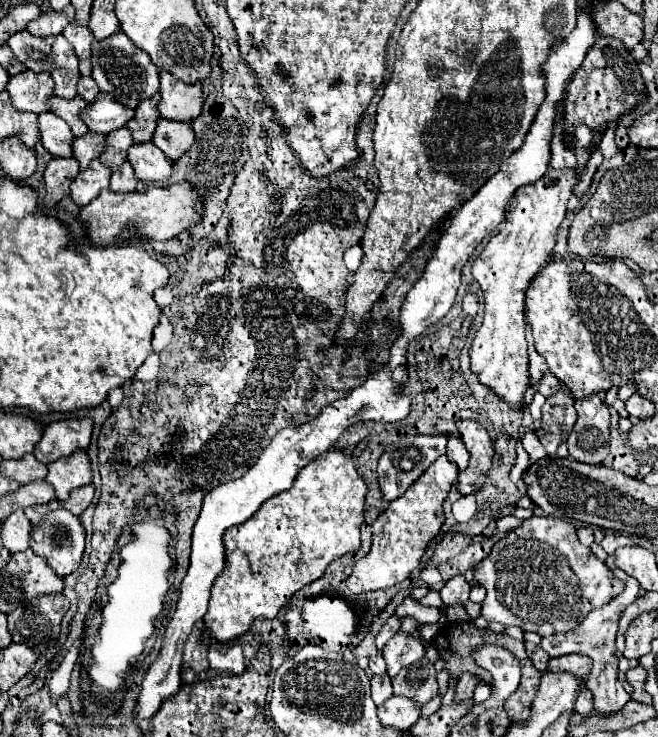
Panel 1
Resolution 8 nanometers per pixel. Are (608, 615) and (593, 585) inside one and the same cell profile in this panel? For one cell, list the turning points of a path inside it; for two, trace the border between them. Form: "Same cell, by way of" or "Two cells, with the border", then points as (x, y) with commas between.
Two cells, with the border (581, 622), (592, 610), (608, 605), (610, 600), (613, 600), (624, 591), (625, 586)

